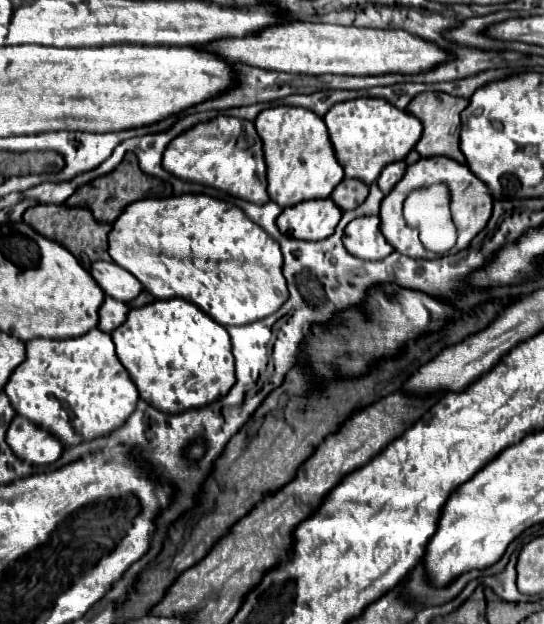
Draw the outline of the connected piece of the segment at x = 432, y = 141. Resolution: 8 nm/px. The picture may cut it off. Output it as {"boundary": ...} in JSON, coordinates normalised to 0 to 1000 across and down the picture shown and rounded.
{"boundary":[[[772,149],[765,152],[754,168],[750,178],[772,191],[772,197],[779,200],[779,213],[776,223],[765,229],[765,242],[772,245],[772,252],[794,252],[794,248],[820,248],[842,261],[857,261],[842,229],[846,229],[846,178],[857,175],[860,159],[849,155],[831,155],[820,149]]]}

